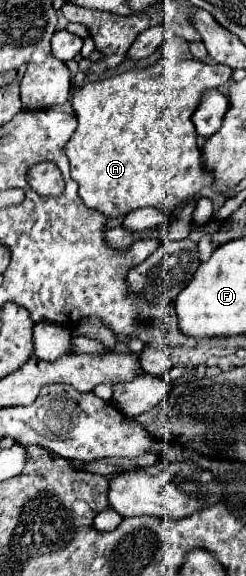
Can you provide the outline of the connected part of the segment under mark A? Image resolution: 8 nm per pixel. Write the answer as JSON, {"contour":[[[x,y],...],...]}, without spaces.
{"contour":[[[162,57],[152,67],[80,87],[72,95],[78,127],[66,143],[66,155],[84,205],[106,217],[122,217],[140,207],[158,207],[170,217],[176,207],[198,197],[210,185],[210,175],[202,171],[190,115],[202,91],[224,85],[230,75],[226,65]]]}

